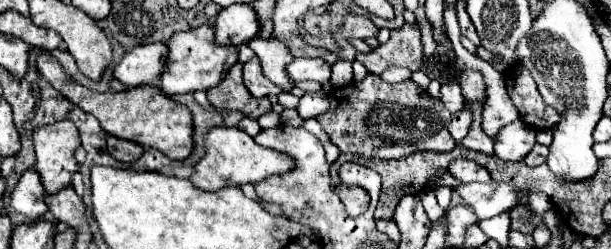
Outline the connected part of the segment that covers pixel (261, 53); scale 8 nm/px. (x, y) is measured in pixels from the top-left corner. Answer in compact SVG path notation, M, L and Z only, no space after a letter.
M254 38L248 42L248 46L256 52L256 56L262 62L262 70L264 76L270 78L276 86L280 86L284 92L290 92L294 88L294 84L288 80L288 76L284 74L284 66L292 60L292 56L288 54L288 48L282 42L276 42L276 38L270 40L262 40L262 38Z

